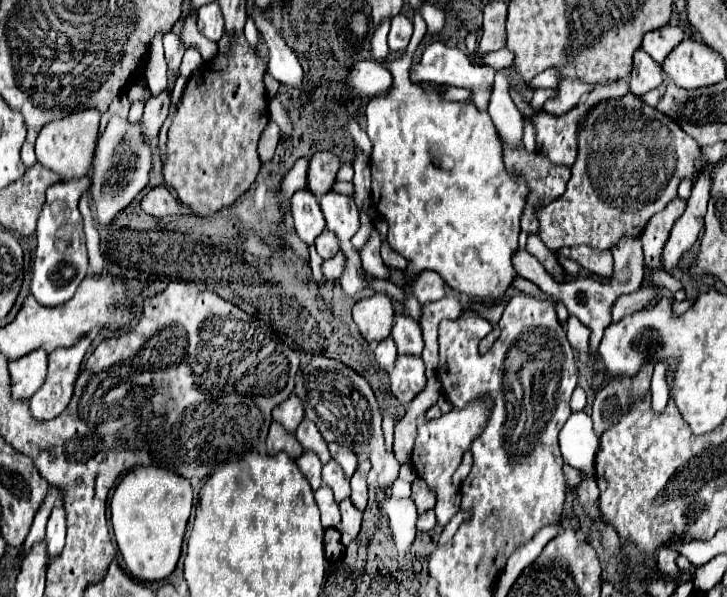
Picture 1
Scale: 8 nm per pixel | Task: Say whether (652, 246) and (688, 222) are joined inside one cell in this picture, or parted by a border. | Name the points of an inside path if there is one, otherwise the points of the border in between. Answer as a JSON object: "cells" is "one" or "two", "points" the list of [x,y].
{"cells":"two","points":[[662,268],[660,258],[665,243],[669,238],[673,225],[685,212],[687,200]]}

